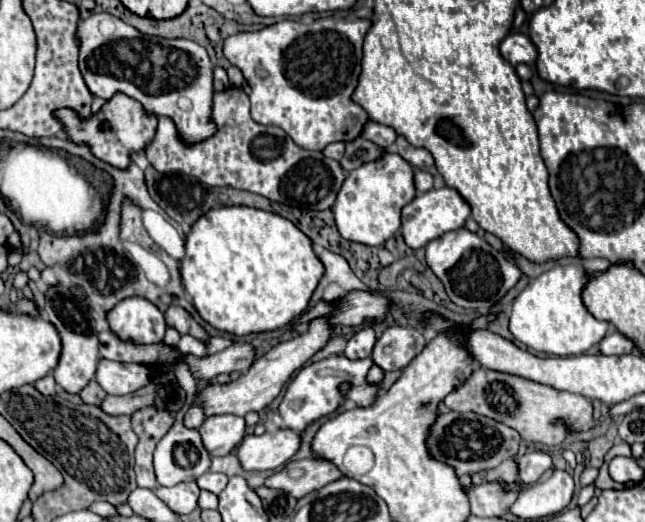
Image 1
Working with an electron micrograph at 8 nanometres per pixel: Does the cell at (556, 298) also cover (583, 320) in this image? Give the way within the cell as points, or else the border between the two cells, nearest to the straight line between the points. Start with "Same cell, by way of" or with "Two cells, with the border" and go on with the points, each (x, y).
Same cell, by way of (567, 310)

